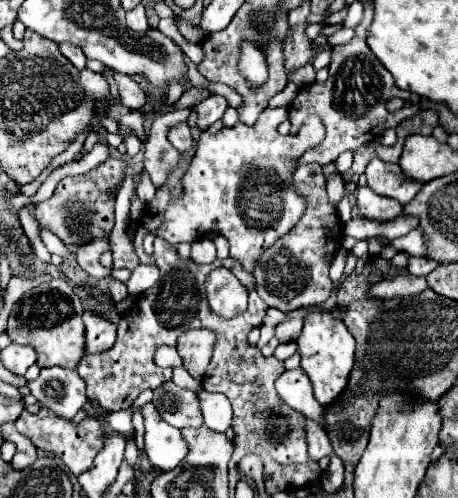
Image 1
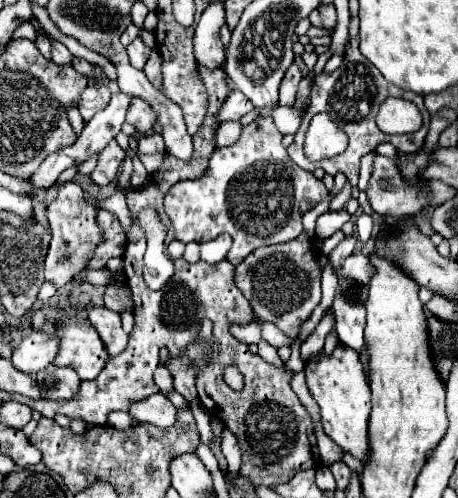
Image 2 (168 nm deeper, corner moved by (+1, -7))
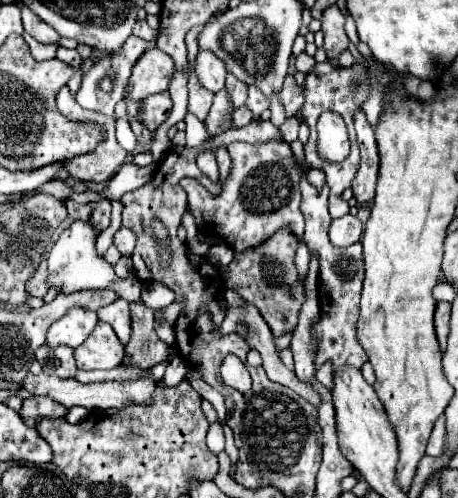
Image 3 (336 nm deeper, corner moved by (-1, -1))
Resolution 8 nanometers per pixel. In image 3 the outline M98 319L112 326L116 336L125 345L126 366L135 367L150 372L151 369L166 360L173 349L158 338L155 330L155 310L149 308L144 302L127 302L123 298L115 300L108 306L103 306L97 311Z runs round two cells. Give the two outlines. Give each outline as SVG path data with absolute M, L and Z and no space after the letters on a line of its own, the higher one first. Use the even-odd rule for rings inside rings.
M119 298L108 306L103 306L97 311L98 319L112 326L116 336L128 344L132 333L131 302Z
M144 302L131 303L132 333L128 344L125 345L126 366L135 367L150 372L151 369L166 360L173 349L158 338L155 330L155 310L149 308Z

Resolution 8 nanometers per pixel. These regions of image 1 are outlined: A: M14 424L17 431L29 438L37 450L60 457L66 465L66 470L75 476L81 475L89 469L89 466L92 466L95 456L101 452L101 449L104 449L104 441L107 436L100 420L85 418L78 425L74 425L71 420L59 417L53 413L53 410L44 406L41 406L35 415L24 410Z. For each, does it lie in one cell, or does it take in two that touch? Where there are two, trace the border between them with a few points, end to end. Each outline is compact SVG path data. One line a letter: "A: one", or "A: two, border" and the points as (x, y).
A: one

